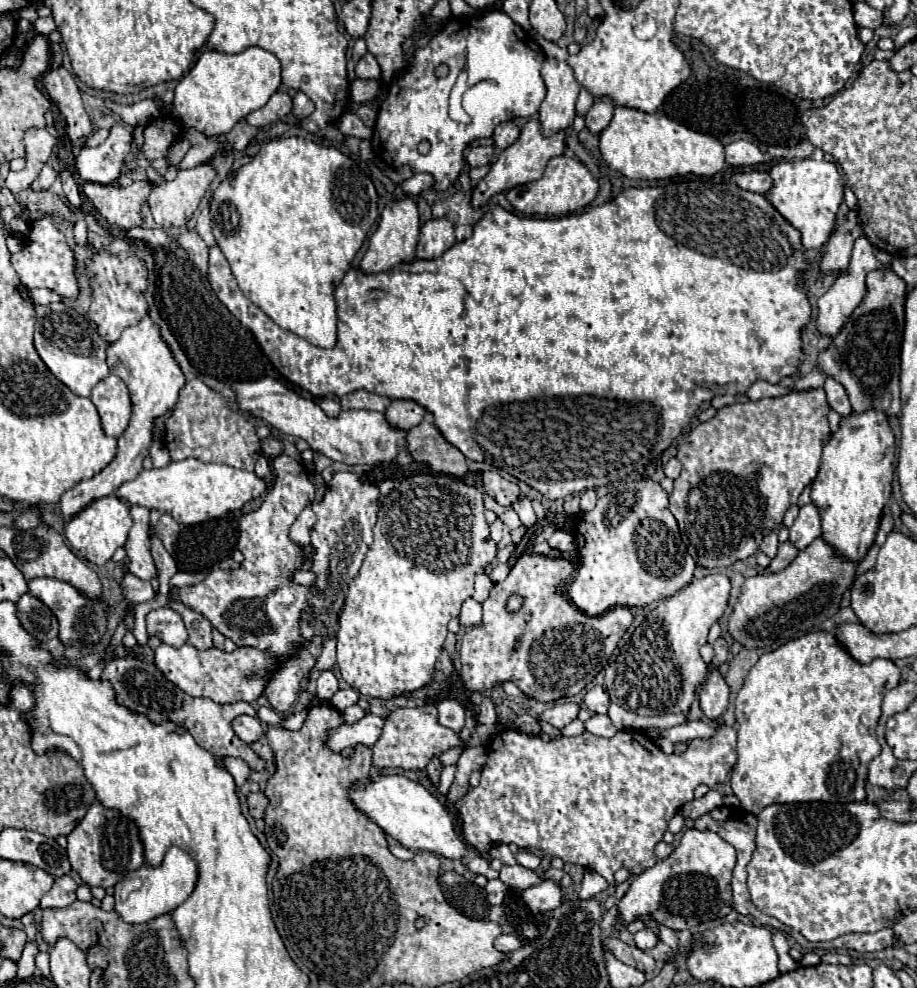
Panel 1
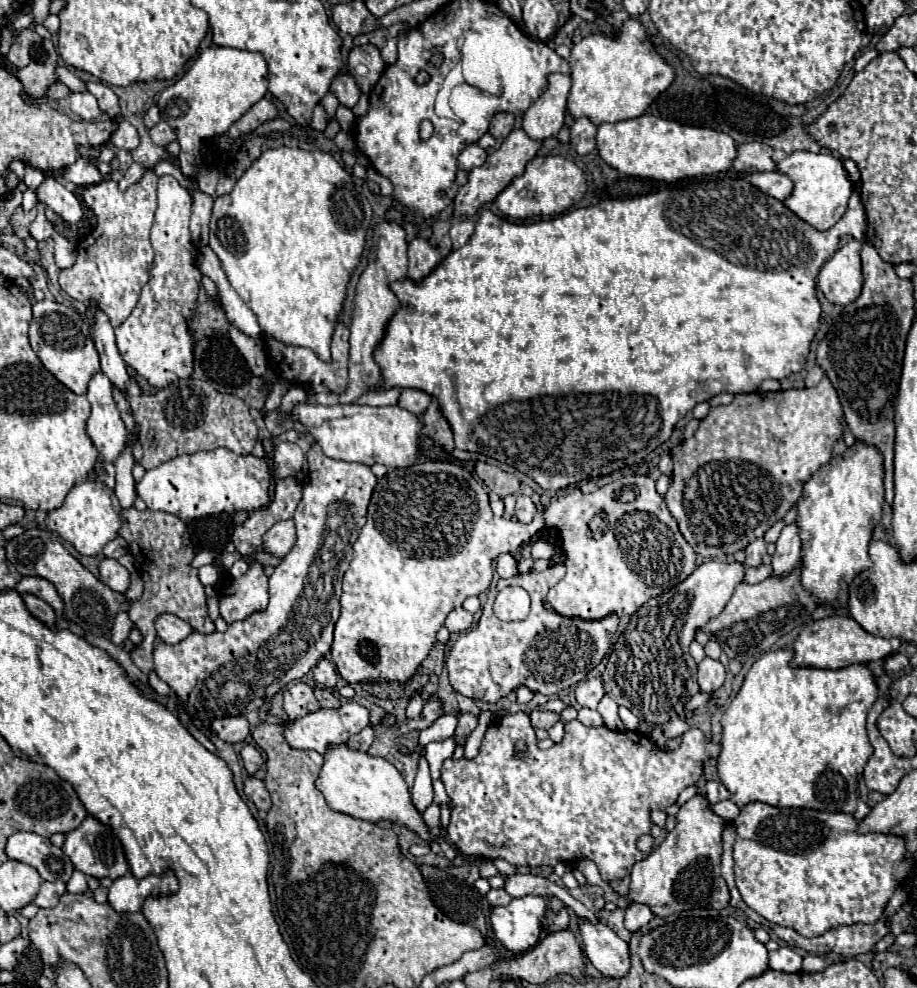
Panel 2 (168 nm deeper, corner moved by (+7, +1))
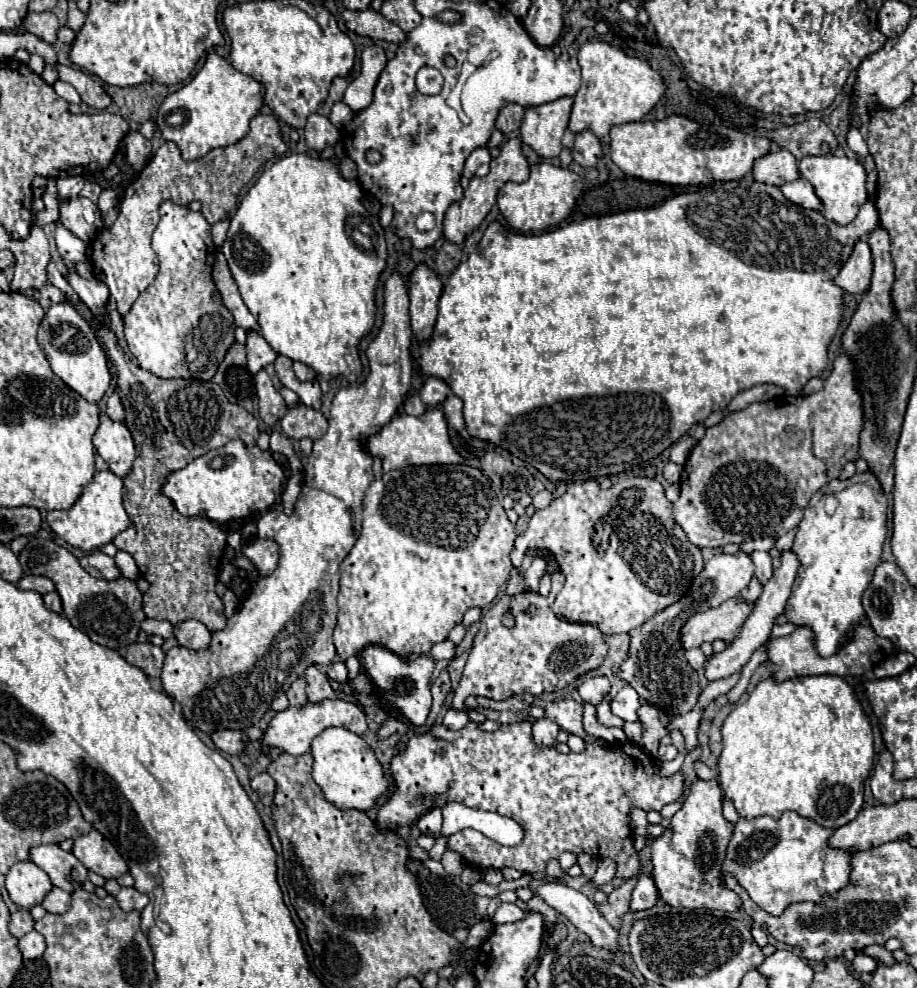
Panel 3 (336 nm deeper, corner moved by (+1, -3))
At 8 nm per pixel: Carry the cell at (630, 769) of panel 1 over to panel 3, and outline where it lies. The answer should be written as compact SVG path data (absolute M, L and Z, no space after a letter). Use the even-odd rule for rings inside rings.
M468 721L460 731L452 731L442 723L432 725L422 735L412 735L392 763L390 773L396 783L396 791L388 797L388 801L376 813L376 829L380 831L396 831L398 827L412 825L430 809L440 809L444 803L458 801L466 807L476 807L484 811L496 811L500 815L512 817L518 821L526 837L516 847L504 847L474 829L460 831L448 837L448 849L462 855L476 869L504 869L514 867L520 873L540 873L546 869L546 861L552 857L560 857L564 851L572 853L590 853L598 859L610 857L618 863L616 877L628 879L640 873L638 853L632 845L632 827L630 827L630 811L632 807L642 807L644 811L660 811L664 805L674 803L684 793L684 777L676 773L672 777L658 777L652 771L650 755L638 745L624 743L620 747L612 747L606 743L586 743L584 753L560 753L554 747L538 747L532 741L532 723L522 721L518 725L502 725L498 731L488 733L482 731L478 723Z

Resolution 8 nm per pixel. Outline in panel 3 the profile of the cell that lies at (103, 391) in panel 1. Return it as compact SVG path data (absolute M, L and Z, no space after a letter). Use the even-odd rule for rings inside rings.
M100 415L100 427L94 435L94 447L108 463L112 473L116 473L118 477L126 477L130 473L134 461L134 441L124 423Z

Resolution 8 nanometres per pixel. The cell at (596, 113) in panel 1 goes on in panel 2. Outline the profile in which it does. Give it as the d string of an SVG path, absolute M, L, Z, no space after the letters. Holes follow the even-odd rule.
M588 117L576 119L576 123L570 129L570 143L580 153L586 155L592 149L596 149L596 125Z

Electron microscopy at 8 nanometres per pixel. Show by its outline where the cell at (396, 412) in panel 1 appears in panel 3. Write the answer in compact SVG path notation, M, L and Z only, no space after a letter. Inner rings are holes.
M426 377L424 385L420 389L420 399L426 405L436 405L436 403L442 403L450 393L452 393L452 389L450 389L450 385L444 379Z

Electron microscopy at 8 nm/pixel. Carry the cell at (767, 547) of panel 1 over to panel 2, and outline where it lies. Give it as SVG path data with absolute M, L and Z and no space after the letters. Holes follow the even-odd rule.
M756 539L746 547L746 565L754 567L762 563L762 555L766 553L766 541L764 539Z

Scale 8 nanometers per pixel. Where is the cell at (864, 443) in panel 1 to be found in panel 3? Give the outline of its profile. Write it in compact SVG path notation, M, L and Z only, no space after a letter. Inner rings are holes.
M856 473L846 481L830 481L804 509L792 545L800 569L784 615L790 623L812 629L820 657L836 653L866 615L860 599L882 559L886 509L888 503L874 473Z

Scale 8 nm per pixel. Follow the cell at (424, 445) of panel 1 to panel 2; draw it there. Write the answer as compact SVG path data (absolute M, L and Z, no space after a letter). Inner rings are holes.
M434 399L426 413L422 415L422 437L432 439L436 445L440 445L446 453L452 453L454 449L454 441L452 441L452 431L450 425L446 423L446 419L440 415L438 411L438 401Z

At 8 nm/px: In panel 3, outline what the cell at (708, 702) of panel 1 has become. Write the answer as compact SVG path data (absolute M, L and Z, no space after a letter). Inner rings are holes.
M792 551L782 553L782 565L780 565L778 569L774 569L774 575L772 575L772 579L764 585L762 595L752 603L752 611L750 611L750 615L746 617L744 625L740 627L738 637L736 637L734 641L730 641L728 647L726 647L722 653L716 653L716 655L710 657L710 663L706 665L706 677L708 677L708 681L724 679L724 677L728 677L728 675L732 675L732 673L736 673L736 671L740 671L740 669L748 663L748 659L752 657L752 653L754 653L760 645L764 645L764 643L768 641L770 631L772 631L772 627L774 627L774 619L784 613L786 601L788 601L790 591L792 591L792 583L794 583L794 579L796 579L796 569L798 569L798 565L800 565L800 563L798 563L798 559L796 559L796 555L794 555Z

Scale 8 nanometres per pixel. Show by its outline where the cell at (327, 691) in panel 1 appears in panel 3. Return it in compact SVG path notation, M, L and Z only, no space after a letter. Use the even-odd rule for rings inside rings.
M334 661L334 663L330 663L330 667L328 667L328 677L334 679L334 681L338 681L338 683L346 683L346 681L348 681L348 669L346 669L344 661Z

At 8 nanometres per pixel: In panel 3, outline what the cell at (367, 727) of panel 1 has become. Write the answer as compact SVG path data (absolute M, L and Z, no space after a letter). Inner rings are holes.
M324 699L320 703L306 703L302 707L288 707L284 711L278 711L268 729L264 731L262 735L262 747L264 749L280 749L284 753L290 753L290 755L304 755L310 751L310 743L316 735L320 735L324 729L328 727L346 727L350 729L352 733L356 735L362 735L366 731L366 717L364 713L360 711L358 705L354 703L348 703L348 701L342 701L342 699Z

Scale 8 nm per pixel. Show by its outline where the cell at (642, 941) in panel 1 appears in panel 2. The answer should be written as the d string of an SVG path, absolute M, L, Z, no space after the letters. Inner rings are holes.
M632 903L632 905L626 909L624 927L626 927L630 933L636 933L636 931L640 931L642 927L646 927L652 917L654 917L654 915L650 913L650 909L648 909L646 905Z

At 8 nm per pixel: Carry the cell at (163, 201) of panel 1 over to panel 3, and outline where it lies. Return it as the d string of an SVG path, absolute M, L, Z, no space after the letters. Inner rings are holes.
M164 201L160 205L160 223L152 235L152 247L160 257L160 271L156 281L140 293L132 309L124 315L124 335L130 353L136 357L142 369L152 371L162 379L182 377L210 381L216 375L220 361L234 343L234 317L216 297L216 285L212 281L212 265L216 259L216 245L212 243L210 223L200 211L190 211L184 205Z

